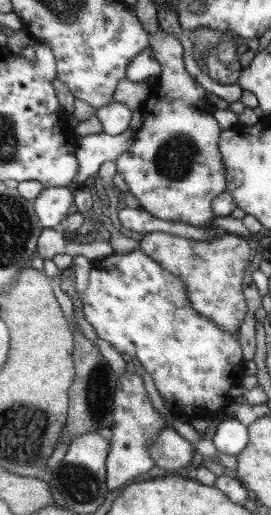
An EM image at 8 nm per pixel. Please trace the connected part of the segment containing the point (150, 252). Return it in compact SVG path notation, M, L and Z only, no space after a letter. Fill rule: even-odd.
M167 232L143 235L139 248L160 266L179 277L188 290L188 301L201 316L232 333L246 318L246 300L242 294L244 268L250 262L250 246L234 233L226 232L212 241L197 241Z

